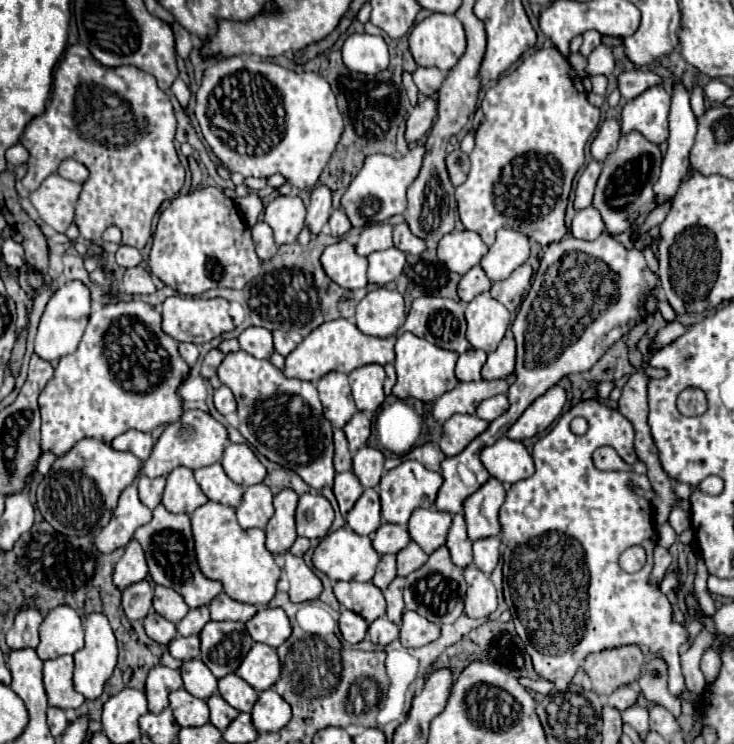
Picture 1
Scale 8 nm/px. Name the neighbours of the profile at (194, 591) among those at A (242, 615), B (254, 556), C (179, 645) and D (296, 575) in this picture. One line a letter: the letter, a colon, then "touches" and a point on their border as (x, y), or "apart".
A: touches (214, 598)
B: touches (196, 558)
C: apart
D: apart

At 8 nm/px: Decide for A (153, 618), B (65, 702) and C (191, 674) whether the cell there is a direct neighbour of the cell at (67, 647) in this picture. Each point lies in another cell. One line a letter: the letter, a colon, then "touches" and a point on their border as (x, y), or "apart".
A: apart
B: touches (58, 656)
C: apart

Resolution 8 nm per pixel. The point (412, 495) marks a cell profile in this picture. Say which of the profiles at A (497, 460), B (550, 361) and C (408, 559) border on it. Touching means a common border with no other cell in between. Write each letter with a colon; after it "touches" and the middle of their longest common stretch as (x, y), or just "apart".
A: apart
B: touches (440, 488)
C: apart

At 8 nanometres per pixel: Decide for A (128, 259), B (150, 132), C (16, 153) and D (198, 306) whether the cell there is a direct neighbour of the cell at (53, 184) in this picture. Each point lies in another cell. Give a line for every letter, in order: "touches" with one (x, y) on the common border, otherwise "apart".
A: apart
B: touches (75, 203)
C: apart
D: apart

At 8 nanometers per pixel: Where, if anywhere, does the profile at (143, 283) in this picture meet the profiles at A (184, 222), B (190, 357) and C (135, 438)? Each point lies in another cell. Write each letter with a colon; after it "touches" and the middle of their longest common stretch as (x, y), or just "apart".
A: touches (150, 272)
B: apart
C: apart

